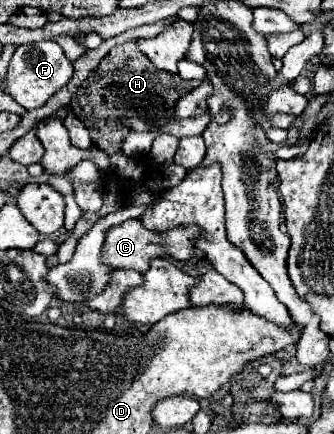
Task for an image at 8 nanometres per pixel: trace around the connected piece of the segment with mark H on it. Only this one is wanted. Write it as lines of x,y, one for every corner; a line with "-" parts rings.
126,42
122,46
116,46
108,52
104,62
80,84
78,92
74,94
70,108
76,118
84,122
84,126
90,130
90,138
94,146
104,150
106,154
114,154
118,150
118,144
122,142
122,126
116,118
162,118
166,116
176,102
200,86
200,80
182,80
178,74
170,74
164,70
158,70
140,50
134,42

